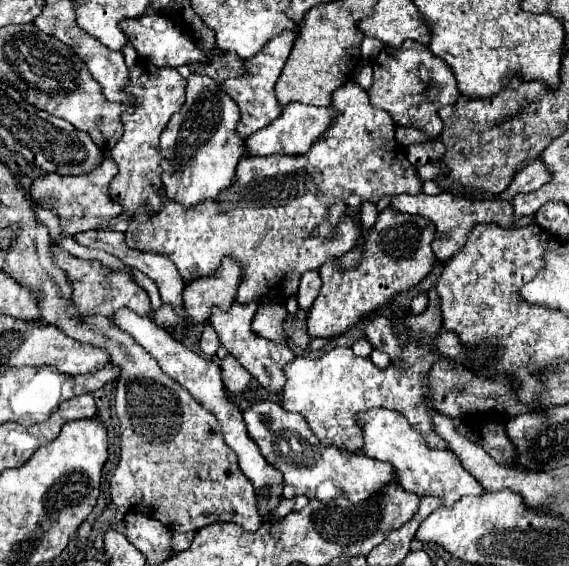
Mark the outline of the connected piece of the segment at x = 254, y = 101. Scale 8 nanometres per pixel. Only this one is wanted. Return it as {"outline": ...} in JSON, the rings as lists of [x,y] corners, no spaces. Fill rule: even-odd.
{"outline":[[[298,30],[296,32],[284,32],[284,34],[276,36],[256,56],[244,60],[244,66],[246,66],[246,74],[244,76],[230,78],[230,80],[226,80],[222,84],[222,90],[226,94],[230,94],[230,98],[240,106],[242,120],[238,124],[238,134],[242,138],[248,138],[256,130],[262,130],[266,124],[270,124],[272,120],[276,120],[282,114],[282,110],[278,106],[278,100],[274,96],[274,84],[276,84],[278,76],[282,74],[282,68],[286,64],[286,58],[288,58],[288,54],[292,50],[292,44],[294,44],[296,36],[298,36]]]}

